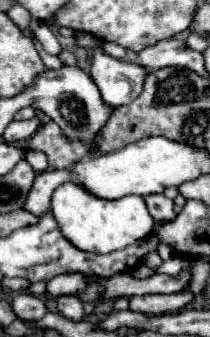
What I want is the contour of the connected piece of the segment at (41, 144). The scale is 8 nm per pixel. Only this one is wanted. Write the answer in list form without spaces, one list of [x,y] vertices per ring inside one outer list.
[[[52,121],[44,123],[40,131],[28,139],[28,149],[46,153],[50,169],[68,169],[92,153],[92,145],[68,143],[68,139],[60,135],[60,129]]]

